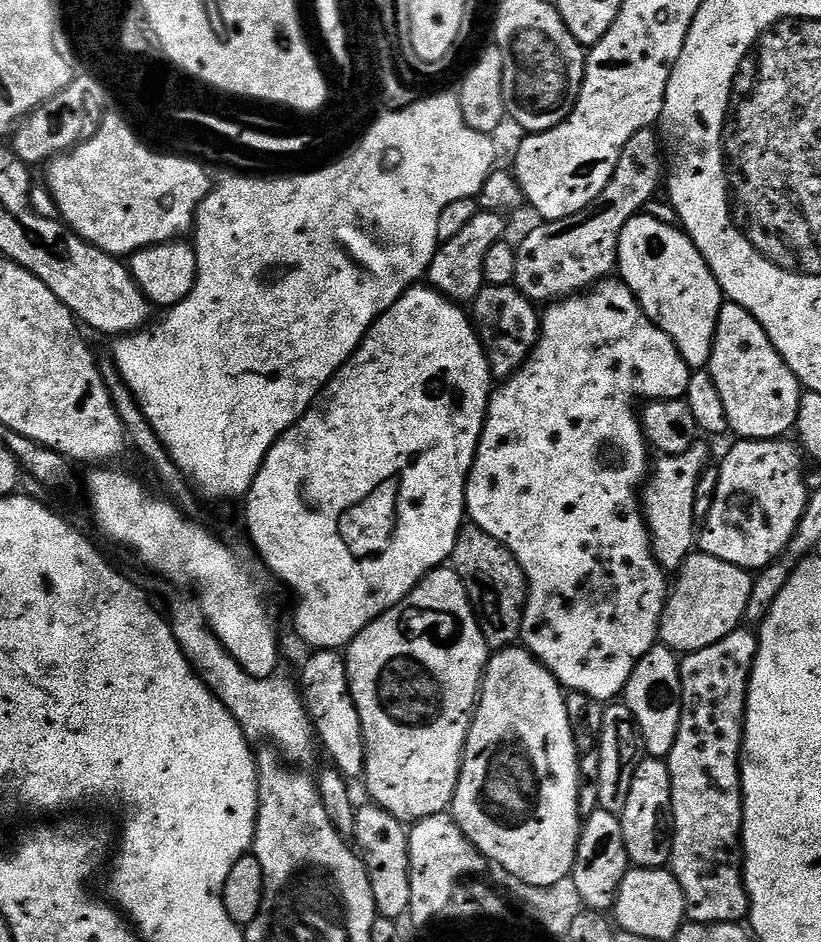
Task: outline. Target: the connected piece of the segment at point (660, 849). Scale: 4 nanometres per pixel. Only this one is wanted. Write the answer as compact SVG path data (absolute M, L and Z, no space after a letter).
M644 758L636 765L636 773L630 782L630 794L626 794L626 806L618 813L622 826L622 838L626 838L629 861L638 868L663 868L669 863L669 839L671 812L671 780L667 763L660 758Z

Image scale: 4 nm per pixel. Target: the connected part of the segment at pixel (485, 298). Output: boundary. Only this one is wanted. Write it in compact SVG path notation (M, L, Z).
M489 284L471 301L479 347L484 349L493 381L503 382L528 360L540 338L540 316L533 301L526 299L512 284Z

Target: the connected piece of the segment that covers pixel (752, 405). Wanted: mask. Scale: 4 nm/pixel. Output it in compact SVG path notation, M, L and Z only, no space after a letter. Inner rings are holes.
M731 302L721 303L711 346L712 355L707 357L706 371L711 374L722 398L729 429L733 433L736 431L735 435L741 440L778 440L787 437L796 427L802 385L787 362L780 357L779 350L770 342L764 327L742 306Z

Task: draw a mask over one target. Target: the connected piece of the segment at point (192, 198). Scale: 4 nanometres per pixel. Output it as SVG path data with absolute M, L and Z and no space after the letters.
M120 114L112 120L108 120L108 124L104 124L104 132L100 132L100 136L95 138L96 140L92 140L92 144L80 148L80 152L76 152L76 156L72 156L72 160L66 155L58 156L46 168L48 171L46 187L54 198L59 219L67 227L71 228L77 236L81 236L87 244L92 244L98 250L117 258L131 257L144 248L158 244L171 244L186 237L184 235L187 232L189 235L193 231L196 222L193 207L196 205L196 200L200 200L200 196L204 196L204 172L200 172L200 168L192 168L192 164L188 164L184 160L160 160L160 156L148 156L148 152L144 152L144 148L140 148L140 144L136 144L136 140L132 140L132 136L128 136L128 128L124 128L124 124L120 124Z

